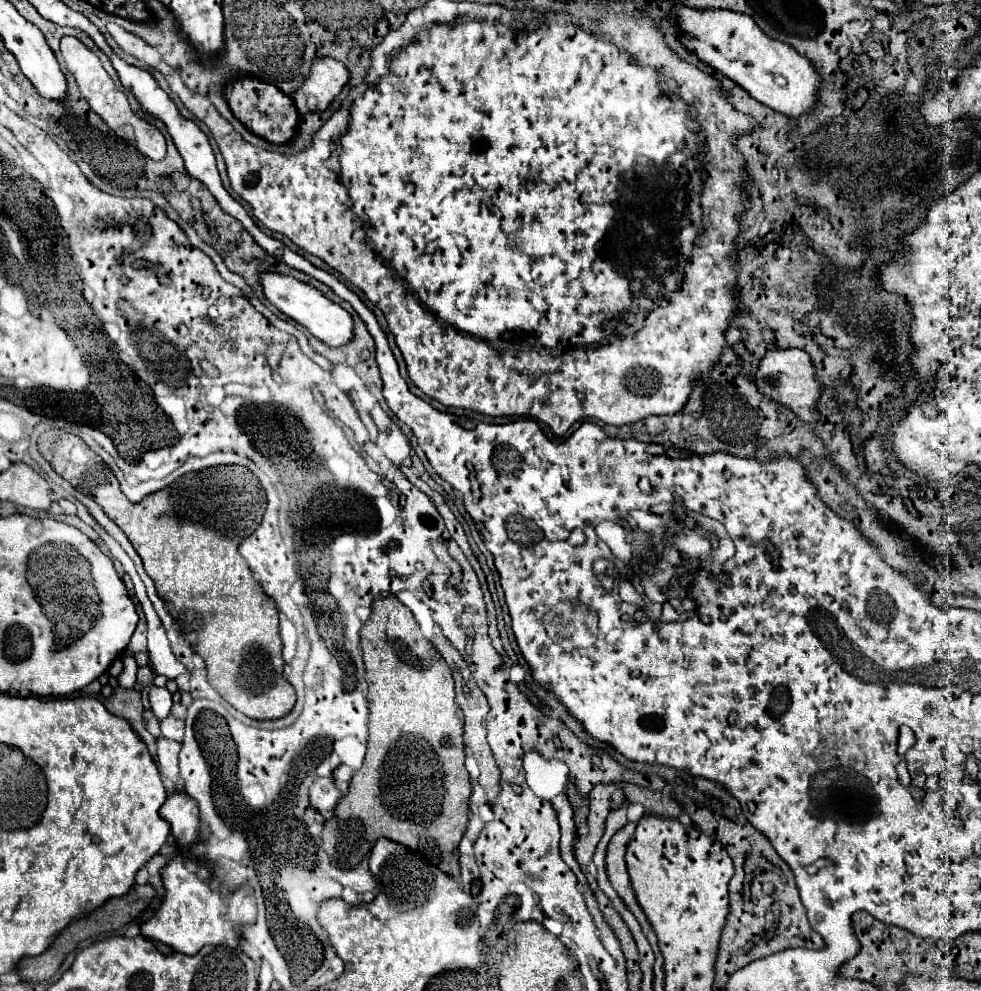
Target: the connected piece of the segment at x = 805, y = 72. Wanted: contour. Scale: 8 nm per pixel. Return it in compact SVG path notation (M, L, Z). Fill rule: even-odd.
M677 7L671 15L681 29L681 45L695 53L699 61L741 85L753 99L789 117L799 117L815 107L821 75L791 45L767 37L749 15L727 9L691 7ZM773 75L785 77L787 83L779 87Z

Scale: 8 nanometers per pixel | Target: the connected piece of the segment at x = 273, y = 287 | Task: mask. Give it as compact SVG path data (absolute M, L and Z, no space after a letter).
M263 273L261 283L263 283L263 291L265 291L265 297L269 299L269 303L273 303L287 317L291 317L297 323L301 323L303 327L307 327L325 345L343 347L353 339L355 323L353 323L351 315L341 305L329 301L315 287L311 287L307 283L301 283L301 281L297 281L297 279L289 277L289 275L277 275L277 273Z

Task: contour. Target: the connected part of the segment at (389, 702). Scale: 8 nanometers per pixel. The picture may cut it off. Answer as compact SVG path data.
M395 595L383 597L373 603L373 613L367 619L367 623L361 629L361 649L363 649L363 661L367 669L367 683L369 683L369 745L367 745L367 755L363 761L363 767L353 775L349 793L337 803L337 815L349 815L353 817L353 833L361 833L361 855L367 855L375 841L379 837L385 837L389 841L401 843L413 851L419 851L425 859L429 859L435 867L441 871L449 873L451 877L459 875L459 841L467 829L467 819L469 819L469 797L471 797L471 781L469 773L465 769L465 751L463 751L463 713L459 705L455 703L455 681L449 665L445 659L437 653L437 649L423 637L413 613L409 607L405 607Z

